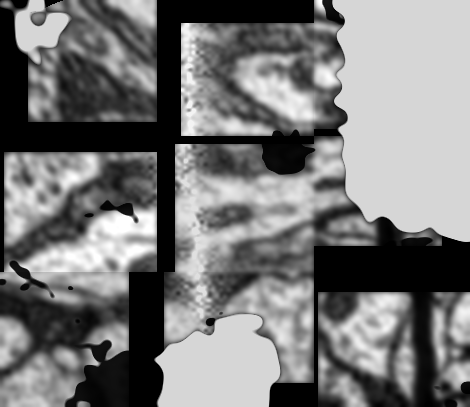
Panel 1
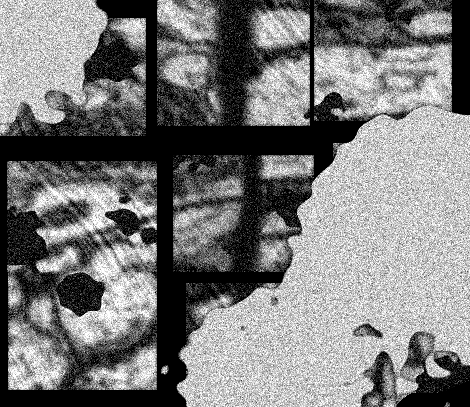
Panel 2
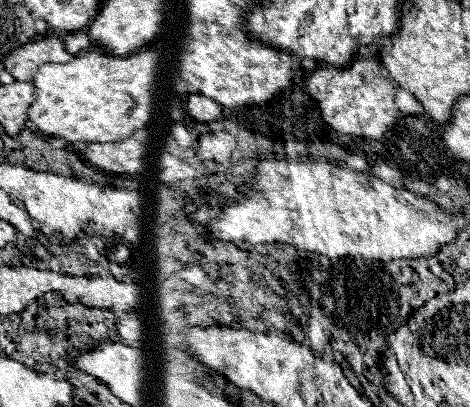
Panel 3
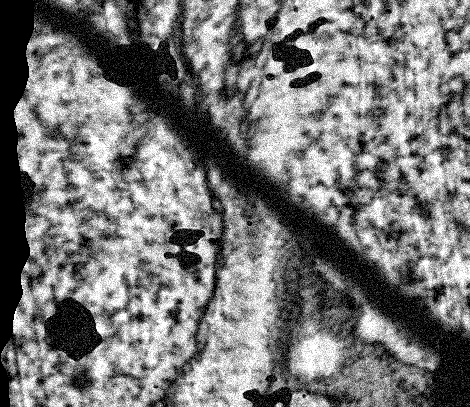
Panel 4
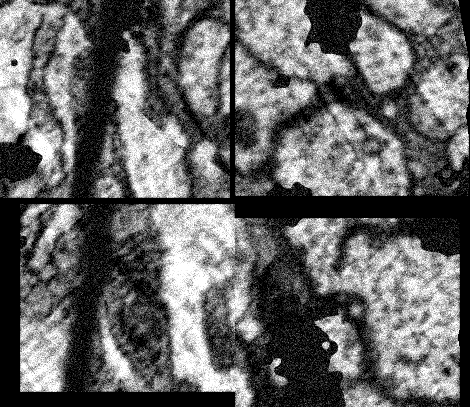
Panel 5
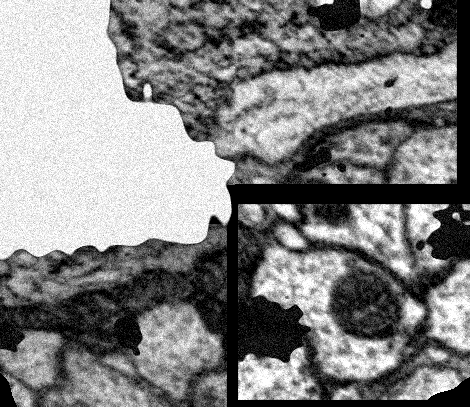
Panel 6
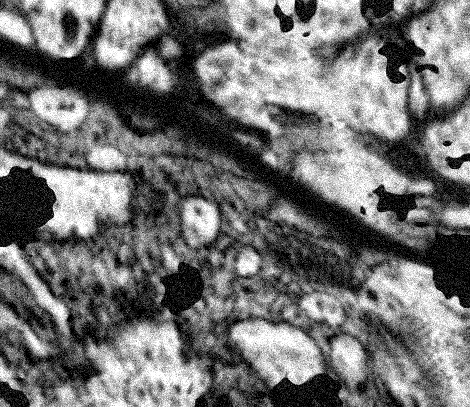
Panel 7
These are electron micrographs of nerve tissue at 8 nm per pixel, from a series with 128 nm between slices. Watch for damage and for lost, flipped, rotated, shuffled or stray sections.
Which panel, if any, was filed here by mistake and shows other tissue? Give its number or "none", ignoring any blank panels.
4

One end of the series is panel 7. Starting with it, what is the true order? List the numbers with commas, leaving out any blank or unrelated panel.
7, 2, 5, 1, 3, 6

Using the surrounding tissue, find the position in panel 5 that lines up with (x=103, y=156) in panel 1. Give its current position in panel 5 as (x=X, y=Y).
(x=122, y=383)

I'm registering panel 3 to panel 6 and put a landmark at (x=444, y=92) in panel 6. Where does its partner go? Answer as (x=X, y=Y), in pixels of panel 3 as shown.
(x=23, y=180)

